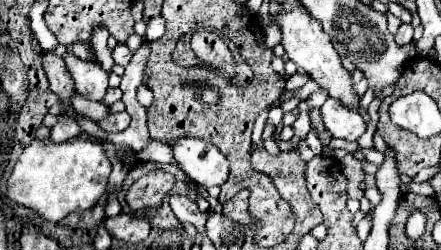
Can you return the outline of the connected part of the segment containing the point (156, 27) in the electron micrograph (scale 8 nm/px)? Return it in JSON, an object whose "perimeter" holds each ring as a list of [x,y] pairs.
{"perimeter":[[[156,16],[156,18],[152,18],[152,20],[148,22],[148,28],[146,28],[144,38],[148,38],[148,40],[160,40],[160,38],[164,36],[164,32],[166,32],[166,28],[164,28],[164,18],[162,18],[162,16]]]}

